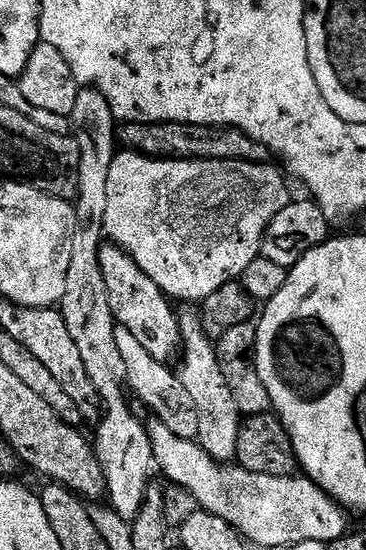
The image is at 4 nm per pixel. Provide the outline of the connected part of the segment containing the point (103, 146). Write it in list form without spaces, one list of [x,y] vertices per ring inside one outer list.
[[[95,87],[81,88],[78,99],[74,99],[74,111],[70,120],[80,148],[80,166],[74,202],[74,243],[70,243],[70,268],[66,270],[66,295],[62,295],[58,308],[66,319],[66,328],[69,329],[78,352],[82,354],[86,375],[90,375],[90,383],[94,383],[96,396],[102,406],[102,416],[95,426],[94,448],[102,467],[107,504],[118,511],[122,519],[132,522],[138,515],[153,480],[154,462],[147,424],[143,420],[140,422],[132,414],[132,405],[128,402],[128,372],[118,351],[118,326],[112,318],[106,279],[100,266],[100,247],[106,241],[106,183],[110,176],[110,163],[118,152],[118,122],[112,114],[106,95],[102,95]]]

